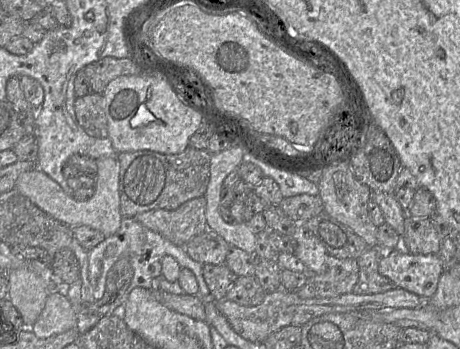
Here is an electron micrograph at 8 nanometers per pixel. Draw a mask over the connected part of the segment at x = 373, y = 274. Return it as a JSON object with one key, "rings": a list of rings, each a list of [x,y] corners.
{"rings":[[[369,247],[358,259],[359,278],[353,292],[359,295],[382,293],[396,288],[395,284],[379,273],[379,262],[384,253],[378,247]]]}

